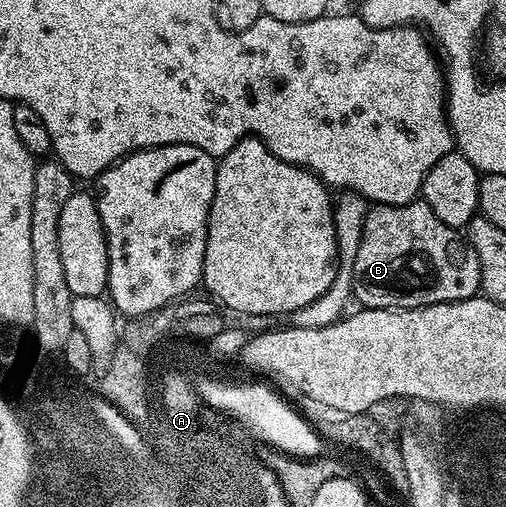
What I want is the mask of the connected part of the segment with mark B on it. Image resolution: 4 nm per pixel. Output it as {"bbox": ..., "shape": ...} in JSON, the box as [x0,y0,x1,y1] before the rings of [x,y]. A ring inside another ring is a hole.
{"bbox":[353,199,481,309],"shape":[[[420,199],[408,205],[377,205],[363,223],[363,239],[353,264],[353,297],[367,309],[418,309],[424,305],[462,301],[478,296],[481,268],[475,251],[458,230],[447,227]]]}

